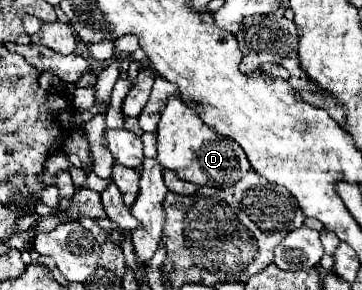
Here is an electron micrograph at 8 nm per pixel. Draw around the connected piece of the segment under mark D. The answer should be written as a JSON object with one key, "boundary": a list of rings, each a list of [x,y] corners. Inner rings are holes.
{"boundary":[[[181,97],[167,101],[167,107],[161,113],[157,135],[159,163],[165,169],[175,171],[181,181],[191,181],[195,185],[231,187],[251,169],[243,149],[239,149],[239,145],[235,145],[235,141],[231,141],[229,137],[223,137],[209,125],[205,125],[195,105],[187,105],[185,101],[181,101]]]}

